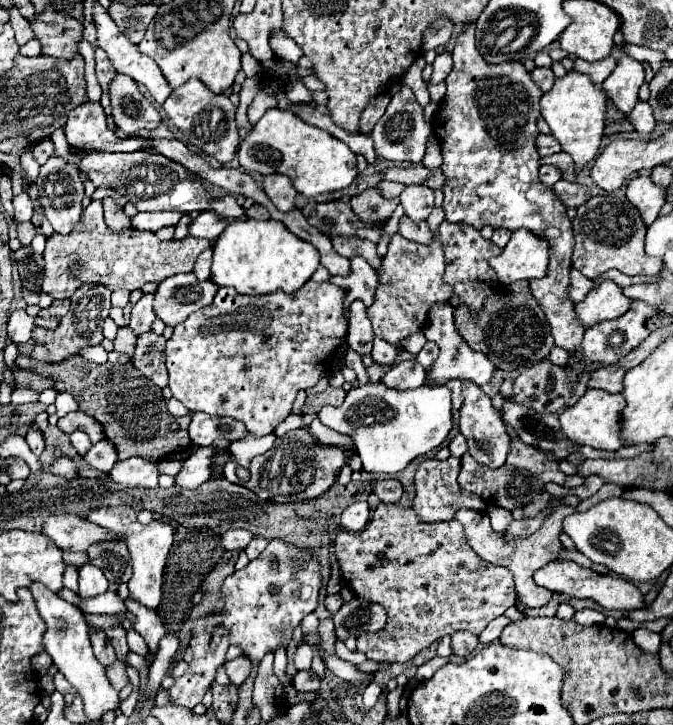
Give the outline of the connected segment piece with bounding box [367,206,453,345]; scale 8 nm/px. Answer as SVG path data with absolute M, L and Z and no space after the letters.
M434 207L426 220L434 234L429 245L407 241L403 235L395 235L389 243L389 251L382 258L381 268L376 271L379 284L375 291L375 301L367 309L367 317L373 323L375 335L391 345L399 345L399 341L413 331L421 331L427 323L427 313L431 305L447 303L453 297L453 287L443 281L445 257L438 228L444 219L443 208Z

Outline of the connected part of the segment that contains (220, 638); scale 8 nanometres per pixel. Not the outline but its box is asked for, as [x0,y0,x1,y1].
[169,611,231,709]

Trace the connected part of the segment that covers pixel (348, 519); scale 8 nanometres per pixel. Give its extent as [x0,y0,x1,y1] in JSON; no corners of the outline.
[341,501,369,531]

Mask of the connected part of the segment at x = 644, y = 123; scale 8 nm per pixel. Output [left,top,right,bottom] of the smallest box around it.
[629,101,655,133]

